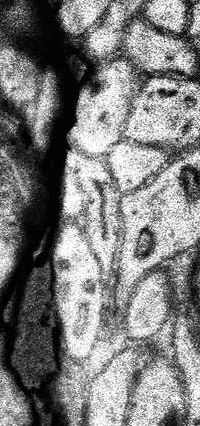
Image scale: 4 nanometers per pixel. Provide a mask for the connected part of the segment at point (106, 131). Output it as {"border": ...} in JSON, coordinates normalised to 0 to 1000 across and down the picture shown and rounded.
{"border":[[[590,134],[510,148],[485,169],[405,204],[355,242],[365,291],[345,298],[340,333],[370,345],[455,359],[455,369],[530,371],[600,336],[630,333],[635,279],[655,275],[655,251],[675,246],[685,214],[715,192],[710,178],[640,136]]]}

